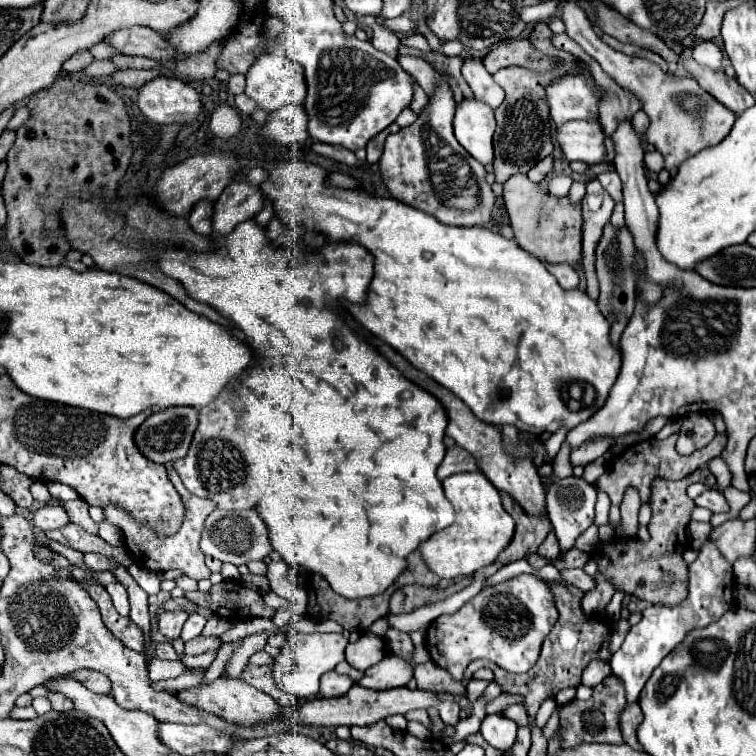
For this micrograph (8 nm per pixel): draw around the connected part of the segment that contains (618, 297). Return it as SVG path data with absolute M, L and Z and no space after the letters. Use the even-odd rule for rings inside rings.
M610 223L604 227L604 235L596 247L596 273L600 279L600 299L598 299L598 307L602 311L602 315L610 321L610 341L612 345L618 349L618 341L620 335L624 331L624 327L628 325L628 319L634 311L634 301L636 301L636 269L634 269L634 261L636 261L636 247L632 243L632 235L630 231L624 229L616 229Z

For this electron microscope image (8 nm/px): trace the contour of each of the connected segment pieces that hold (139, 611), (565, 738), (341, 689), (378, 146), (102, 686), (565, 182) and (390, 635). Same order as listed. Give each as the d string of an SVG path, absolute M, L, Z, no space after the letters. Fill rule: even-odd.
M114 559L112 561L112 567L114 567L114 575L124 583L126 591L128 591L128 597L130 597L130 619L144 631L144 637L146 637L146 651L144 655L148 655L150 651L150 643L152 643L152 637L150 637L150 617L148 617L148 595L144 591L140 591L140 587L136 587L136 583L130 579L130 575L126 575L126 567L118 567L118 563Z
M608 675L598 687L594 687L588 701L572 699L560 707L560 745L574 747L580 743L622 743L618 717L624 705L626 697L622 691L622 681L616 675Z
M328 671L320 679L320 695L326 699L332 699L336 695L346 695L346 691L352 687L352 679L346 675L338 675L336 671Z
M393 123L387 129L384 129L382 133L378 133L374 139L370 139L370 143L366 145L366 149L368 149L368 163L376 163L378 159L380 159L380 155L382 155L382 149L384 149L384 139L388 137L391 133L398 132L400 127Z
M78 669L70 673L72 679L78 679L82 685L86 685L94 693L110 693L110 679L104 673L92 671L92 669Z
M554 173L554 175L550 175L550 179L548 179L548 191L550 191L550 195L554 195L556 199L564 197L564 195L568 193L570 185L572 185L572 179L566 177L566 175L556 175L556 173Z
M388 629L388 633L386 633L386 645L388 645L388 649L392 653L402 655L404 659L410 659L410 655L414 651L410 635L408 633L400 633L396 629Z

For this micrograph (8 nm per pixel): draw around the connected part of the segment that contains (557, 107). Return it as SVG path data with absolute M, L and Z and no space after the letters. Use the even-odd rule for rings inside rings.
M582 75L562 77L560 81L546 87L550 115L556 125L572 119L590 119L598 115L598 101L604 95L606 93L594 93L592 85L588 85Z

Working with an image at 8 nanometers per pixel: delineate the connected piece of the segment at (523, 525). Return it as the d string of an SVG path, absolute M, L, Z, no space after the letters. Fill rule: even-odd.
M506 491L500 495L502 495L504 509L516 521L516 533L514 533L510 547L506 547L506 551L502 551L498 561L510 563L516 559L526 559L526 555L538 551L538 545L546 539L546 535L552 527L550 527L546 515L544 517L530 517L518 503L514 503L514 499L510 495L506 495Z

